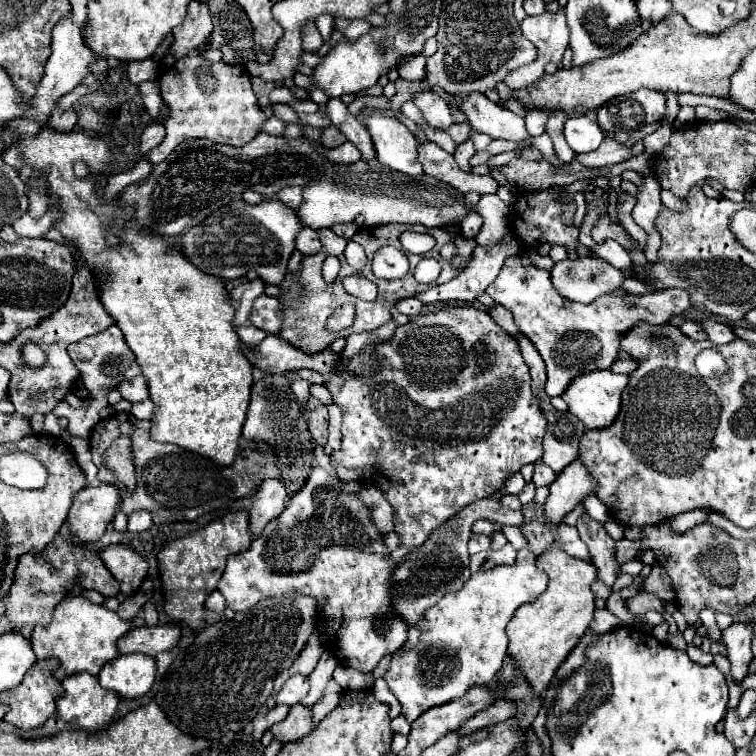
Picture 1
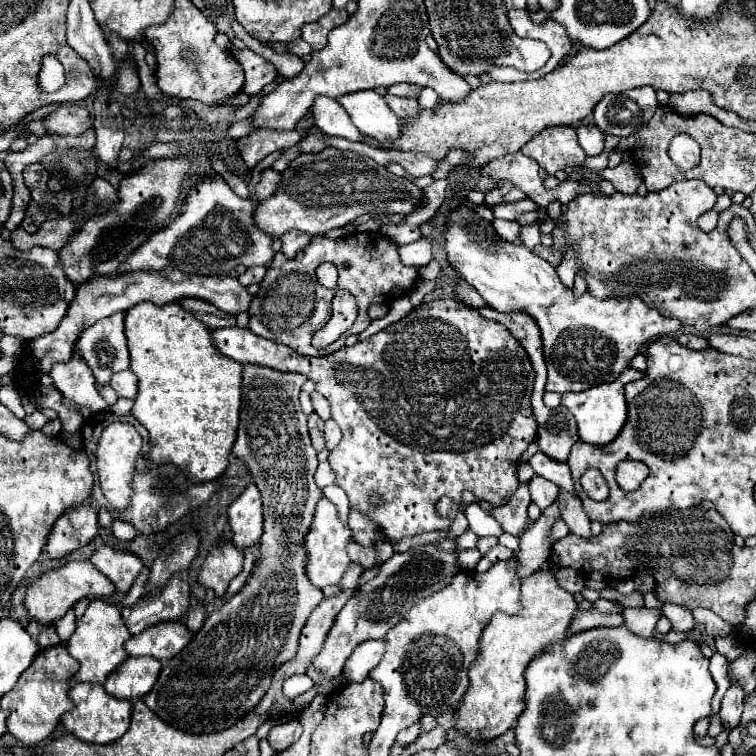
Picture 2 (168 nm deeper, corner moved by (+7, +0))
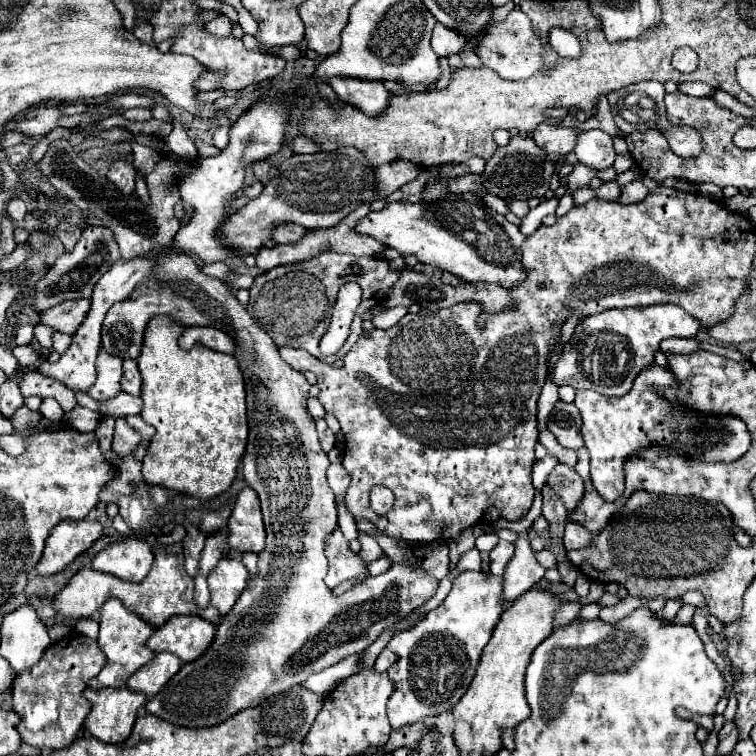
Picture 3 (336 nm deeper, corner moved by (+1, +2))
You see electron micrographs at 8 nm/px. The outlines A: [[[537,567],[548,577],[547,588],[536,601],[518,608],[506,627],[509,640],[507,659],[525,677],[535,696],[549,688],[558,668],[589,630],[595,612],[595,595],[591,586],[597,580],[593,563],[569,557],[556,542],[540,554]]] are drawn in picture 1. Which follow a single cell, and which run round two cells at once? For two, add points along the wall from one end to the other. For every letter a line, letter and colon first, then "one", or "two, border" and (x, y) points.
A: one

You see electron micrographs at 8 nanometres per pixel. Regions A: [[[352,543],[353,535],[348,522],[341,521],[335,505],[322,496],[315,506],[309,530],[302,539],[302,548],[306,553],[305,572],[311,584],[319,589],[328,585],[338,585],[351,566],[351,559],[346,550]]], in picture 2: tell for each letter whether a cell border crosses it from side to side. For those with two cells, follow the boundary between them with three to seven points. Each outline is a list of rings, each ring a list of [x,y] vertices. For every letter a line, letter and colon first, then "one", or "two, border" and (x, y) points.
A: one

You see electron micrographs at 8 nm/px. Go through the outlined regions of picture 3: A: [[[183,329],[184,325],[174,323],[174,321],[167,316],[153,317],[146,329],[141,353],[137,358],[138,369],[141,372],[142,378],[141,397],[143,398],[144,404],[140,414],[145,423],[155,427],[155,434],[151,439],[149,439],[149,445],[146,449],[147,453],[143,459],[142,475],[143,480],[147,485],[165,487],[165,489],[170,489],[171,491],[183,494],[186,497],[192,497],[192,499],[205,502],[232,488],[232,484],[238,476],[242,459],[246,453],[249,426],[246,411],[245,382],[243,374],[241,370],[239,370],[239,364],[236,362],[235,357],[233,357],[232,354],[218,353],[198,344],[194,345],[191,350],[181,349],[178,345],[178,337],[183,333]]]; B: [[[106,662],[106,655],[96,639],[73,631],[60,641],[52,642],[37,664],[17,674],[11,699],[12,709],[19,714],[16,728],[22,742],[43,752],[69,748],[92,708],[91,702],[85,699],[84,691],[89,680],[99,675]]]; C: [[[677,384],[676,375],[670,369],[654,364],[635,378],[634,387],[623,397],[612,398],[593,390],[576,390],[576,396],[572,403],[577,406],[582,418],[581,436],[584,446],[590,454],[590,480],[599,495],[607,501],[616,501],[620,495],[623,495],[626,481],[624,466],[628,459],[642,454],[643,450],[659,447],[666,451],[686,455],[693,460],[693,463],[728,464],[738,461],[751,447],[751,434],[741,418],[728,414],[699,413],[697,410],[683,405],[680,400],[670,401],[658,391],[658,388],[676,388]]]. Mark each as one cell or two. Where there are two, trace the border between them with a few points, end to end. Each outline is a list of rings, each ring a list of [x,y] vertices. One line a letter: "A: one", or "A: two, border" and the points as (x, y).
A: one
B: one
C: one

